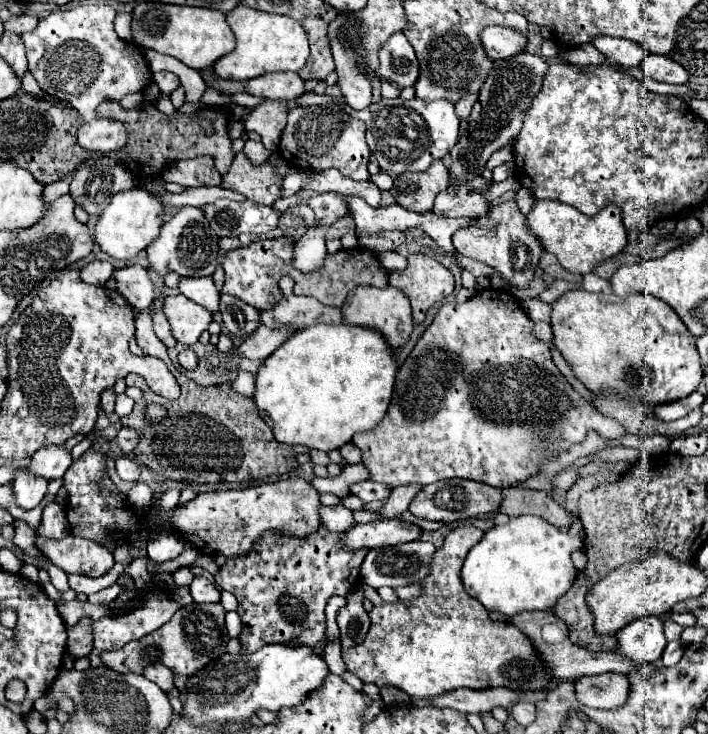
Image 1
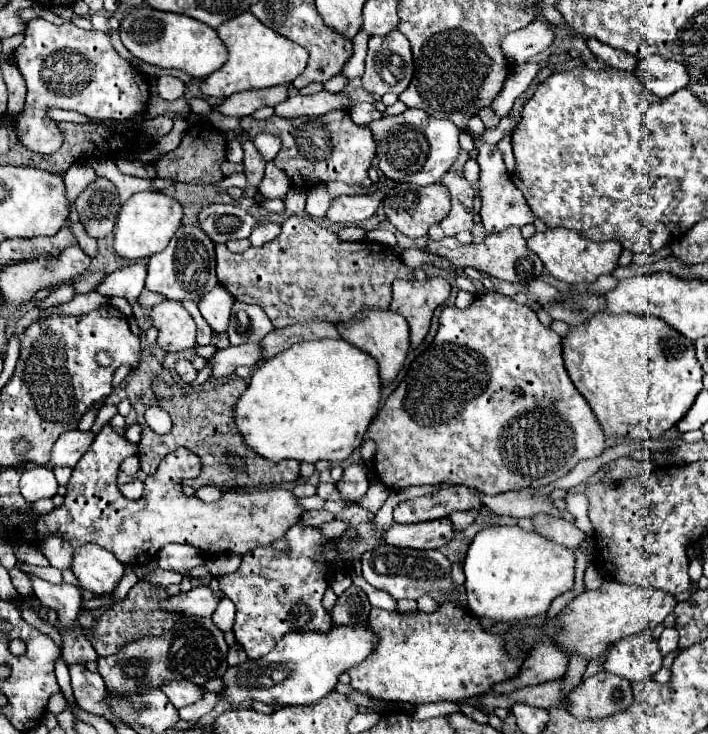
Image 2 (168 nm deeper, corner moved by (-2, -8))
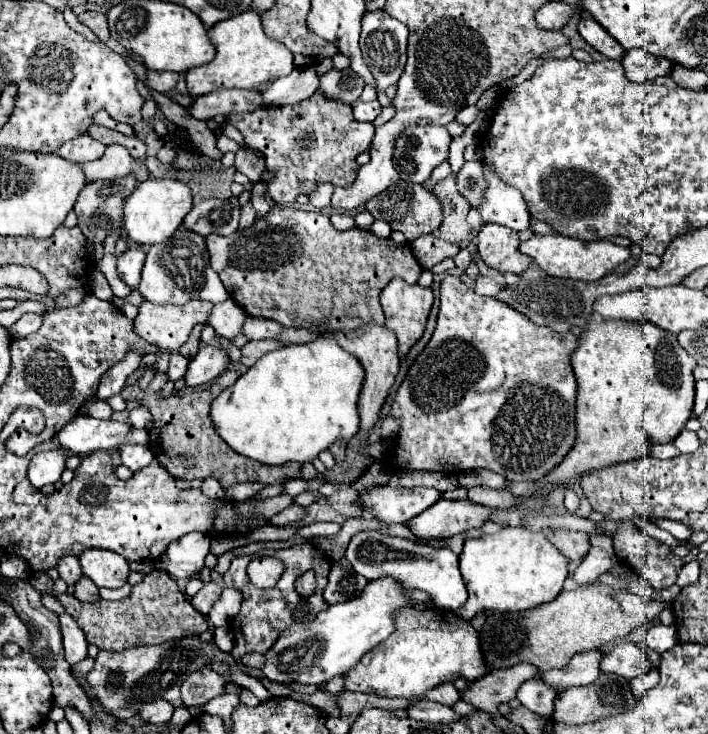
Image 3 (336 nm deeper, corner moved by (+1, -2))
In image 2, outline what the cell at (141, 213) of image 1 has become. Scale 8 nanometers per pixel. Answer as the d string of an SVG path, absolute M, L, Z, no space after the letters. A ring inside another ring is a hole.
M142 191L132 195L120 209L116 229L114 229L114 251L122 259L136 261L146 259L158 251L162 251L176 229L180 227L182 219L182 207L176 199L160 193L160 191Z

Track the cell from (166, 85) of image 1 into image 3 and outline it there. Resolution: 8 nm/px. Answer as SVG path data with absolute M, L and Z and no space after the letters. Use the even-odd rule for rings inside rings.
M147 69L145 85L147 85L151 91L169 93L169 91L175 87L177 79L179 79L179 75L177 75L177 73L171 73L171 71L151 71L151 69Z

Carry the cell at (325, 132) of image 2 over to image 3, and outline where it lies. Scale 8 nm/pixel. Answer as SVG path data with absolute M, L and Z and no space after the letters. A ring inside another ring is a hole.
M321 91L297 105L259 107L251 113L227 115L225 121L241 131L247 147L263 153L265 169L273 173L267 189L277 205L291 205L299 193L311 195L323 183L339 187L353 183L359 171L355 159L369 149L375 133L373 123L355 121L351 105L327 99Z

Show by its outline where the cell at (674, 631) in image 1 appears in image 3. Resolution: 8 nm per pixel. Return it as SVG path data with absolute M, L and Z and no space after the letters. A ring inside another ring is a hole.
M663 623L651 625L649 631L647 631L647 635L645 635L645 643L647 643L651 649L655 649L657 653L669 651L673 645L679 643L675 625L671 625L671 627L667 627L667 625L663 625Z

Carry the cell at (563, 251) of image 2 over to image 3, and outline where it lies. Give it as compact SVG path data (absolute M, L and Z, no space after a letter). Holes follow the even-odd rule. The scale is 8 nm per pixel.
M533 235L529 241L523 241L519 247L521 253L529 255L539 269L543 269L551 277L569 277L569 279L579 279L579 281L597 281L603 275L609 275L617 265L629 259L629 249L613 245L609 241L593 241L593 243L583 243L579 239L571 237L553 237L553 235Z

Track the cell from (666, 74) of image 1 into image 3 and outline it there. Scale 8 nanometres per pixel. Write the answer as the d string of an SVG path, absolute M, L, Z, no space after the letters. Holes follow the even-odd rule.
M645 49L625 51L621 65L623 65L625 77L635 83L653 81L657 77L669 75L669 71L673 69L673 61L661 59L657 55L649 55L649 51L645 51Z

